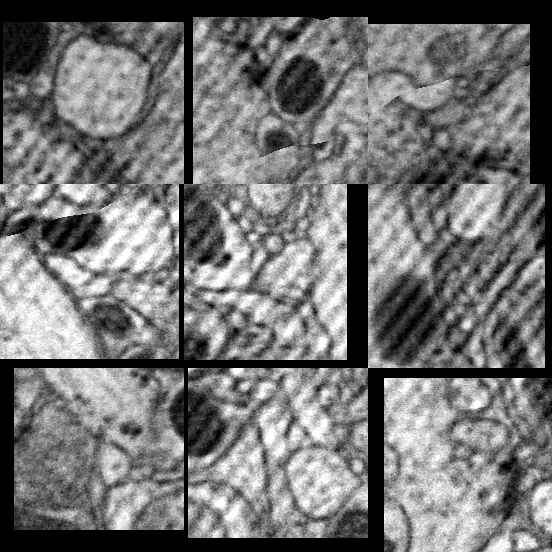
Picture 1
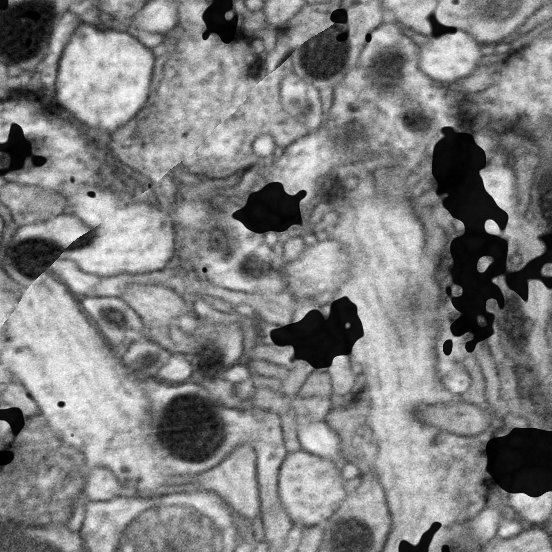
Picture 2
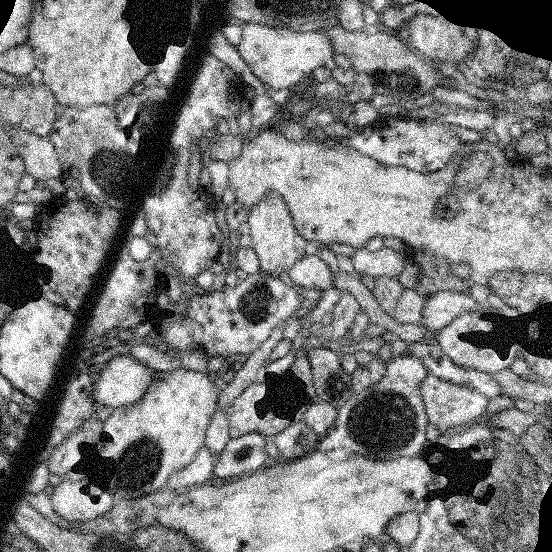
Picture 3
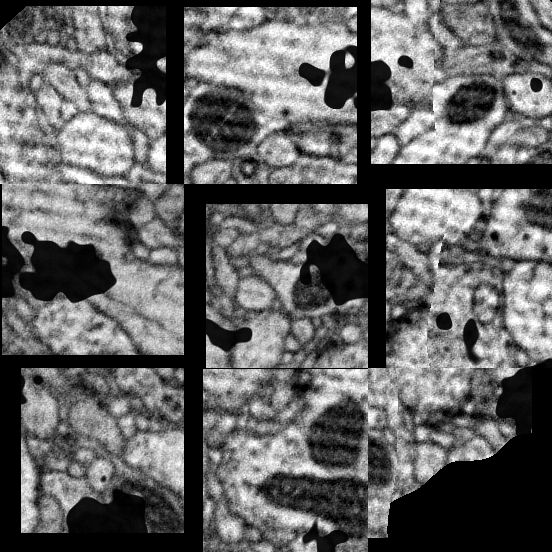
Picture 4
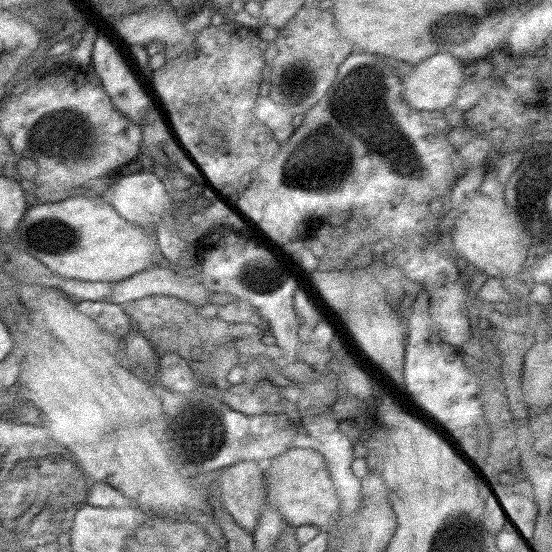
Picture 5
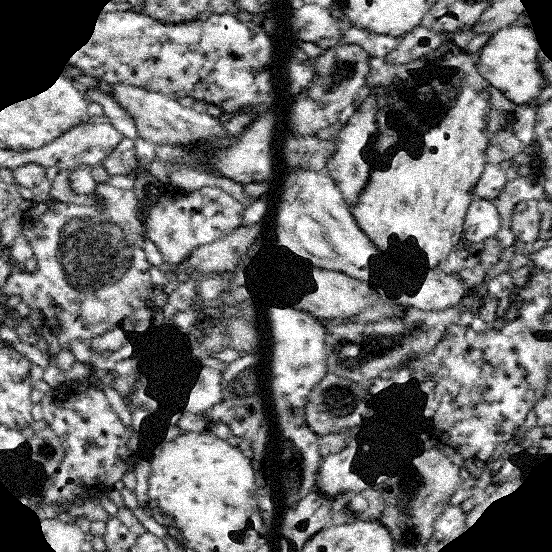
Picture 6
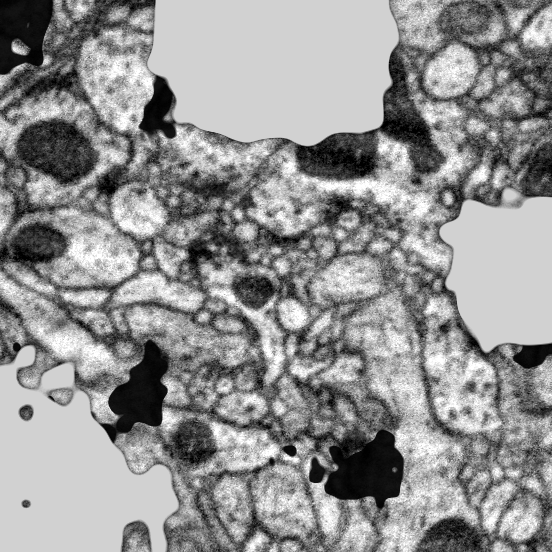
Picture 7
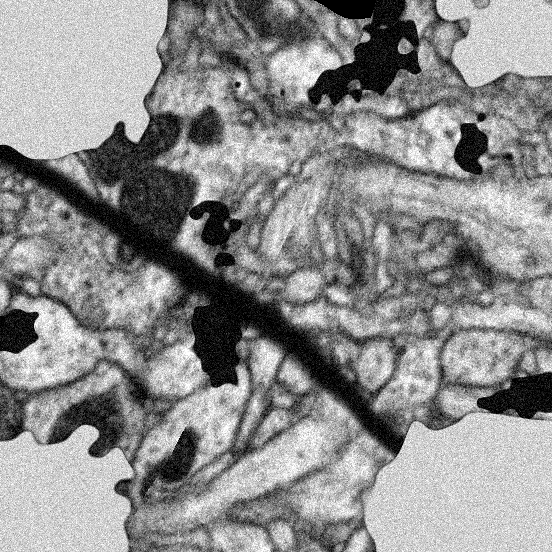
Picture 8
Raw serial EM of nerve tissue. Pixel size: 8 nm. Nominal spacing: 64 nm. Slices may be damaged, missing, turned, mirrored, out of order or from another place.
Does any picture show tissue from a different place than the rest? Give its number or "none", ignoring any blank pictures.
6

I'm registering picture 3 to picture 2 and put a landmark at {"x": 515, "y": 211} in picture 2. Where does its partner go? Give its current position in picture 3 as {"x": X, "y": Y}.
{"x": 291, "y": 40}

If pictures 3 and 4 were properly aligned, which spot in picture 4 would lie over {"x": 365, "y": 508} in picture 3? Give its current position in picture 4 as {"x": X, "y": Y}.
{"x": 276, "y": 47}

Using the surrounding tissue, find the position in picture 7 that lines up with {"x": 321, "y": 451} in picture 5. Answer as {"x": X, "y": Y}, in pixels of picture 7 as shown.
{"x": 301, "y": 467}

